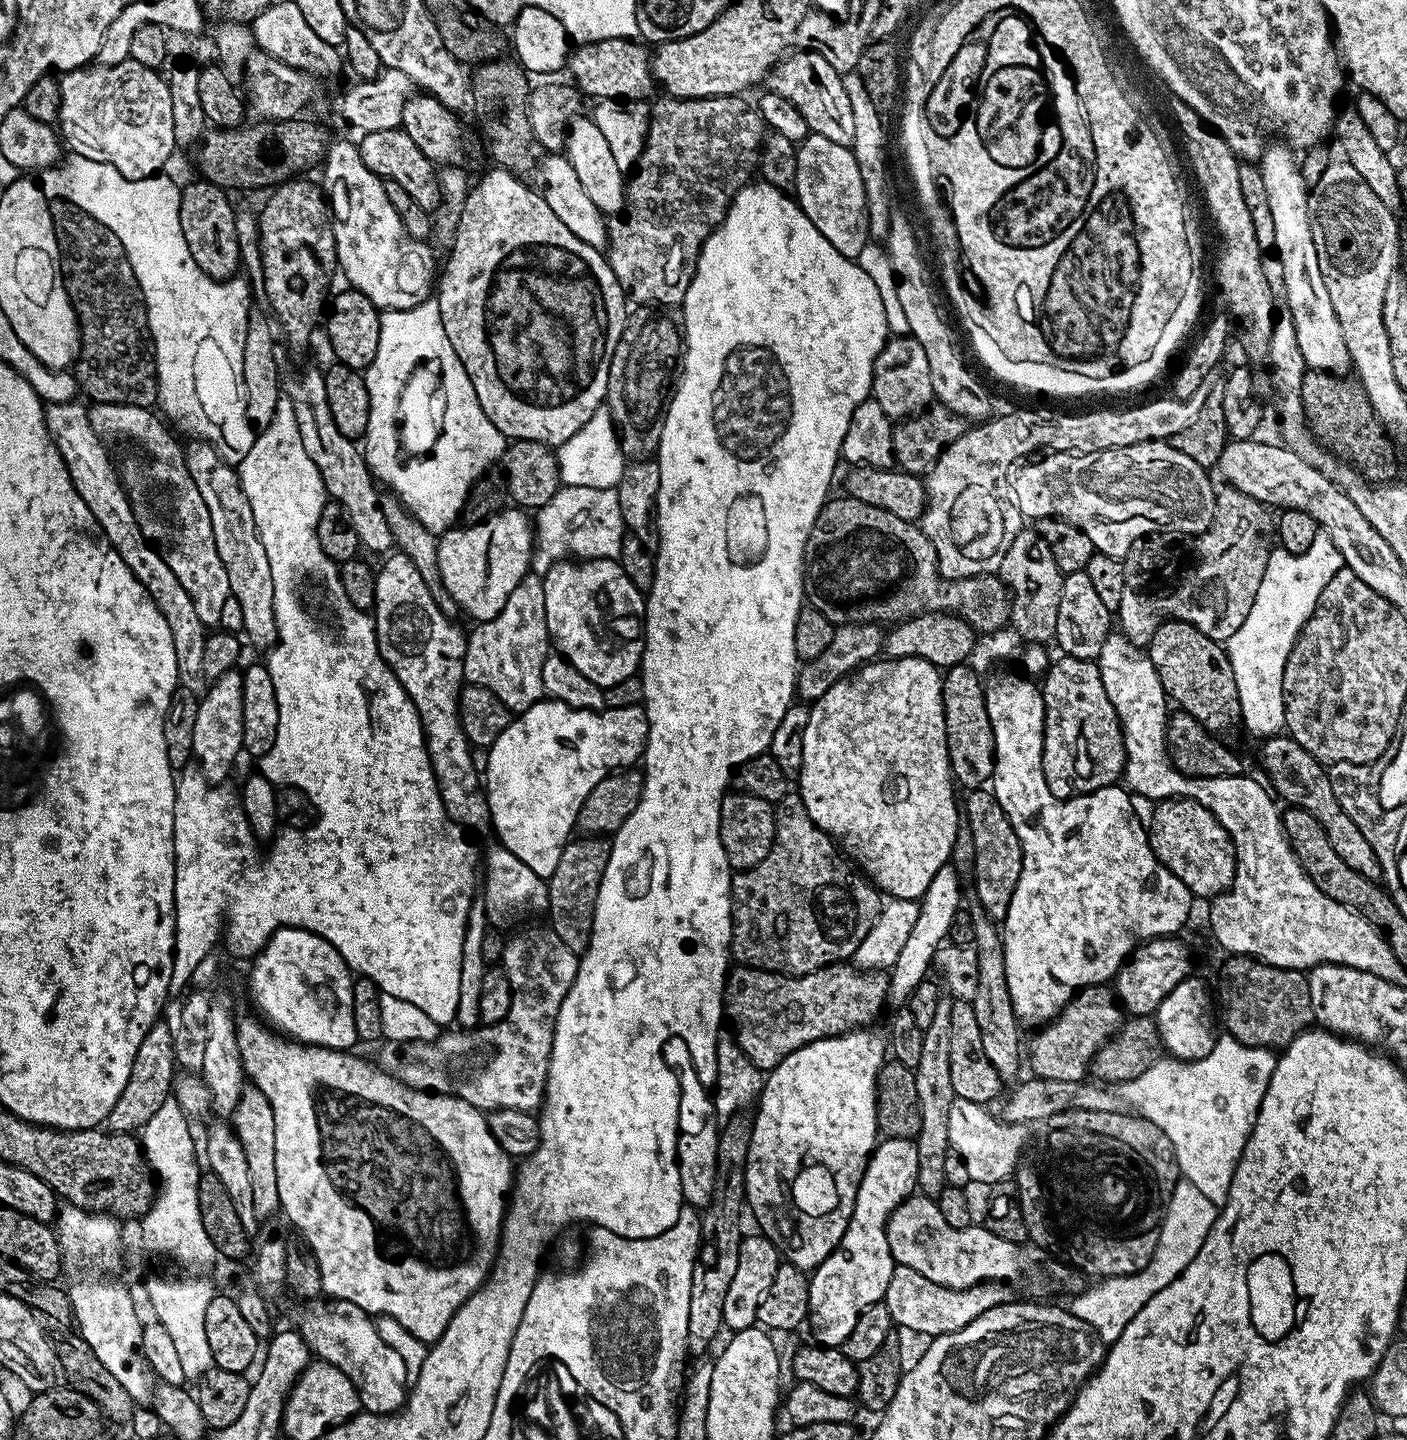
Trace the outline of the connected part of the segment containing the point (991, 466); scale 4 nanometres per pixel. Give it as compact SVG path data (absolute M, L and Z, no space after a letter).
M1203 384L1189 399L1156 398L1150 402L1124 408L1122 410L1090 410L1078 414L1048 414L1038 410L1018 410L1000 417L983 421L973 430L965 431L955 442L941 454L926 473L924 489L928 501L924 507L924 515L918 523L930 538L936 551L938 570L943 579L965 580L971 576L999 573L1002 558L1006 558L1006 550L1010 550L1010 542L1022 531L1022 517L1017 499L1008 484L1008 471L1013 464L1029 457L1036 449L1055 452L1096 453L1106 449L1129 448L1138 442L1148 440L1167 441L1177 432L1190 426L1198 416L1198 411L1205 405L1206 397L1213 385Z

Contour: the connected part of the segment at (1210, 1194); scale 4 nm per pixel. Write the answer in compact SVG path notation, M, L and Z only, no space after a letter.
M1224 1034L1215 1041L1213 1049L1210 1050L1210 1054L1207 1054L1207 1056L1201 1060L1185 1062L1175 1058L1160 1059L1154 1062L1154 1064L1150 1066L1144 1074L1139 1075L1138 1078L1134 1078L1132 1081L1126 1081L1119 1085L1118 1093L1121 1098L1128 1103L1129 1109L1132 1109L1135 1113L1144 1116L1150 1122L1154 1122L1154 1126L1158 1126L1158 1130L1162 1130L1166 1134L1166 1138L1170 1138L1170 1142L1174 1142L1174 1154L1178 1158L1178 1166L1180 1167L1181 1177L1198 1186L1198 1189L1202 1190L1203 1194L1206 1194L1207 1198L1210 1198L1210 1201L1214 1204L1217 1206L1223 1206L1228 1203L1228 1191L1230 1190L1230 1182L1234 1178L1234 1170L1238 1166L1238 1162L1244 1156L1244 1147L1252 1134L1254 1122L1260 1116L1262 1098L1268 1092L1270 1078L1274 1074L1276 1058L1277 1053L1271 1048L1255 1048L1254 1046L1242 1045L1239 1044L1239 1042L1237 1042L1232 1036Z

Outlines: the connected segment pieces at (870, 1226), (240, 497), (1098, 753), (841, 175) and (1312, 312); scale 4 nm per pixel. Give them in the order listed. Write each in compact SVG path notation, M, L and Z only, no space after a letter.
M889 1135L881 1139L872 1157L868 1159L866 1170L862 1174L862 1182L858 1186L858 1194L854 1198L854 1210L850 1214L850 1222L846 1226L846 1234L838 1242L836 1249L824 1259L811 1273L808 1281L808 1319L807 1327L812 1327L811 1339L826 1348L839 1348L846 1337L854 1331L858 1322L858 1314L866 1310L866 1306L874 1306L883 1301L886 1286L890 1286L890 1278L898 1267L895 1258L890 1254L888 1241L888 1219L893 1210L903 1200L917 1191L918 1185L918 1146L915 1139L894 1138Z
M193 439L191 443L189 448L183 449L184 465L190 470L190 478L194 478L198 486L198 494L202 494L202 502L206 502L206 510L210 510L210 526L214 526L214 546L218 546L218 558L222 558L222 566L226 566L231 596L242 606L243 635L246 640L248 635L252 644L271 646L277 638L270 563L266 558L262 539L259 538L250 502L240 485L239 474L211 444L197 439Z
M1061 655L1060 661L1053 663L1042 676L1044 693L1044 753L1042 770L1050 794L1059 800L1069 800L1072 796L1087 794L1117 783L1124 774L1124 731L1120 729L1120 719L1114 702L1102 686L1102 674L1096 660L1083 660Z
M809 134L799 141L796 157L798 174L794 185L794 199L800 209L818 226L818 231L834 250L856 258L870 242L867 220L866 194L863 192L861 171L851 148L838 146L830 138Z
M1272 142L1265 147L1258 167L1262 182L1266 182L1266 198L1270 198L1270 214L1274 217L1274 255L1280 259L1280 272L1284 275L1284 296L1288 299L1286 310L1292 315L1304 363L1318 372L1347 373L1350 361L1346 338L1342 338L1342 326L1338 326L1338 314L1334 314L1334 302L1330 302L1330 293L1326 290L1326 282L1318 266L1312 211L1308 205L1310 187L1303 180L1301 161L1287 143Z

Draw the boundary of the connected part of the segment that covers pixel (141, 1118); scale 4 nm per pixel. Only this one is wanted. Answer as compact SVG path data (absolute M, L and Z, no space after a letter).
M157 1022L146 1038L142 1038L142 1046L138 1046L138 1054L134 1054L134 1066L130 1066L130 1082L126 1082L122 1098L114 1102L114 1110L110 1110L106 1121L113 1133L132 1134L143 1130L146 1122L150 1122L154 1113L162 1110L162 1106L170 1099L174 1077L178 1072L176 1061L173 1060L172 1044L173 1029L167 1028L164 1022Z

